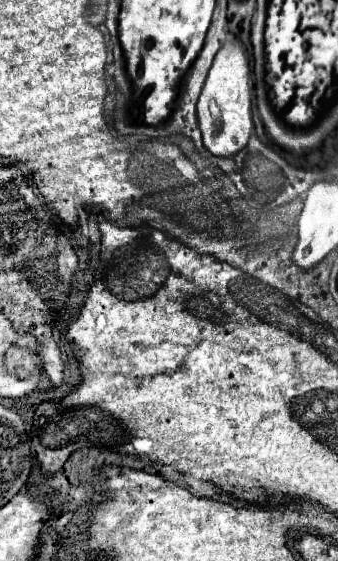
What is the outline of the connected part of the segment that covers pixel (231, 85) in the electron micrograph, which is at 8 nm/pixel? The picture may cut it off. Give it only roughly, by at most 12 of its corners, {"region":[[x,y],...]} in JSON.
{"region":[[229,39],[197,103],[205,149],[233,157],[247,147],[251,69]]}

